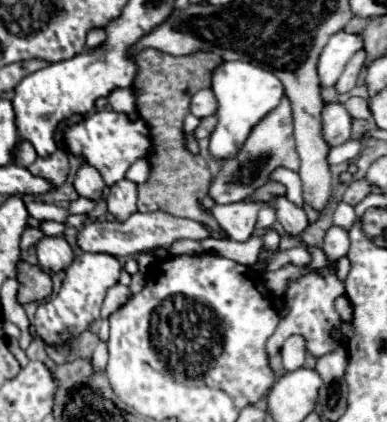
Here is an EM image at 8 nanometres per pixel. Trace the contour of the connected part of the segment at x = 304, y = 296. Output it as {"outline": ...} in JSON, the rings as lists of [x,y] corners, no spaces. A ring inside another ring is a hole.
{"outline":[[[306,247],[308,253],[310,253],[310,263],[306,265],[308,267],[308,273],[300,275],[298,279],[290,281],[288,283],[288,289],[284,293],[284,307],[288,309],[288,313],[280,319],[278,323],[278,329],[276,333],[266,341],[266,353],[268,357],[274,357],[278,355],[282,343],[290,337],[290,335],[302,335],[306,339],[306,349],[314,355],[314,357],[322,357],[334,349],[340,347],[340,317],[334,309],[334,301],[336,297],[344,295],[346,289],[344,289],[344,281],[338,279],[336,275],[336,269],[338,269],[338,263],[328,259],[326,253],[320,249],[320,247]],[[322,269],[332,269],[332,273],[328,275],[320,275],[318,271]]]}

